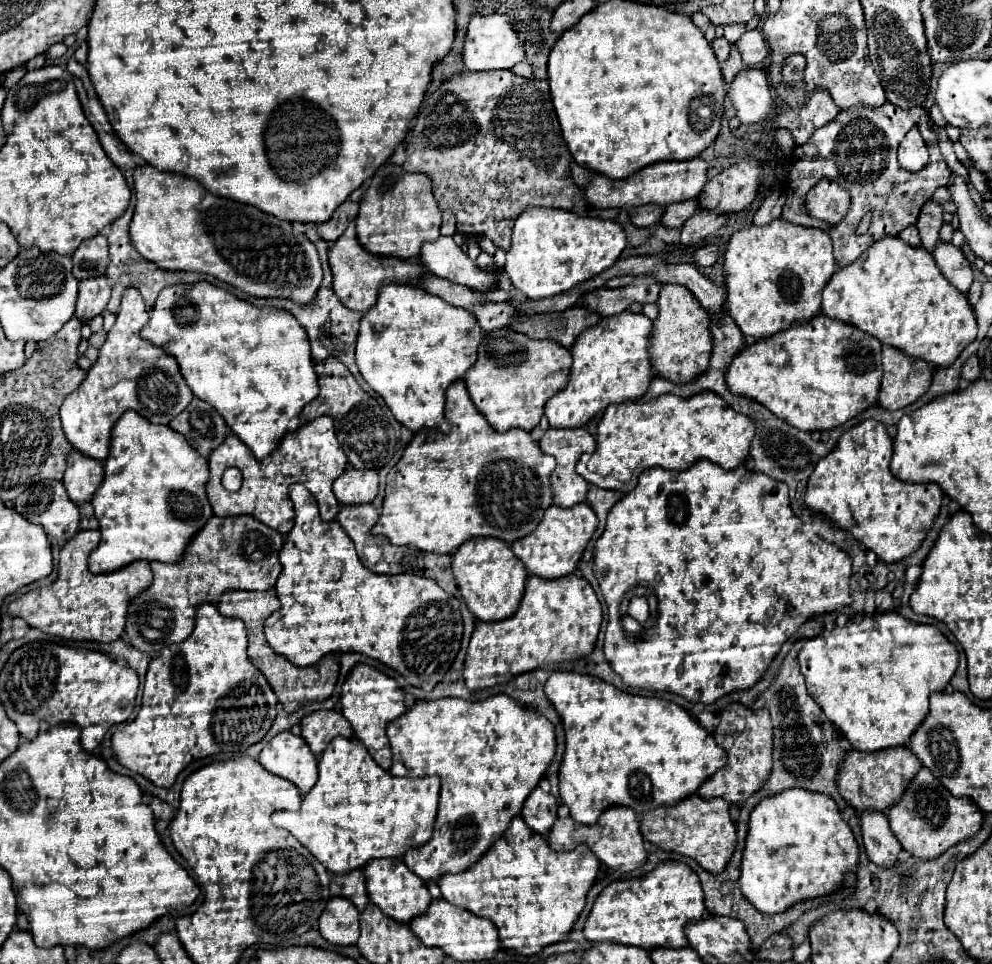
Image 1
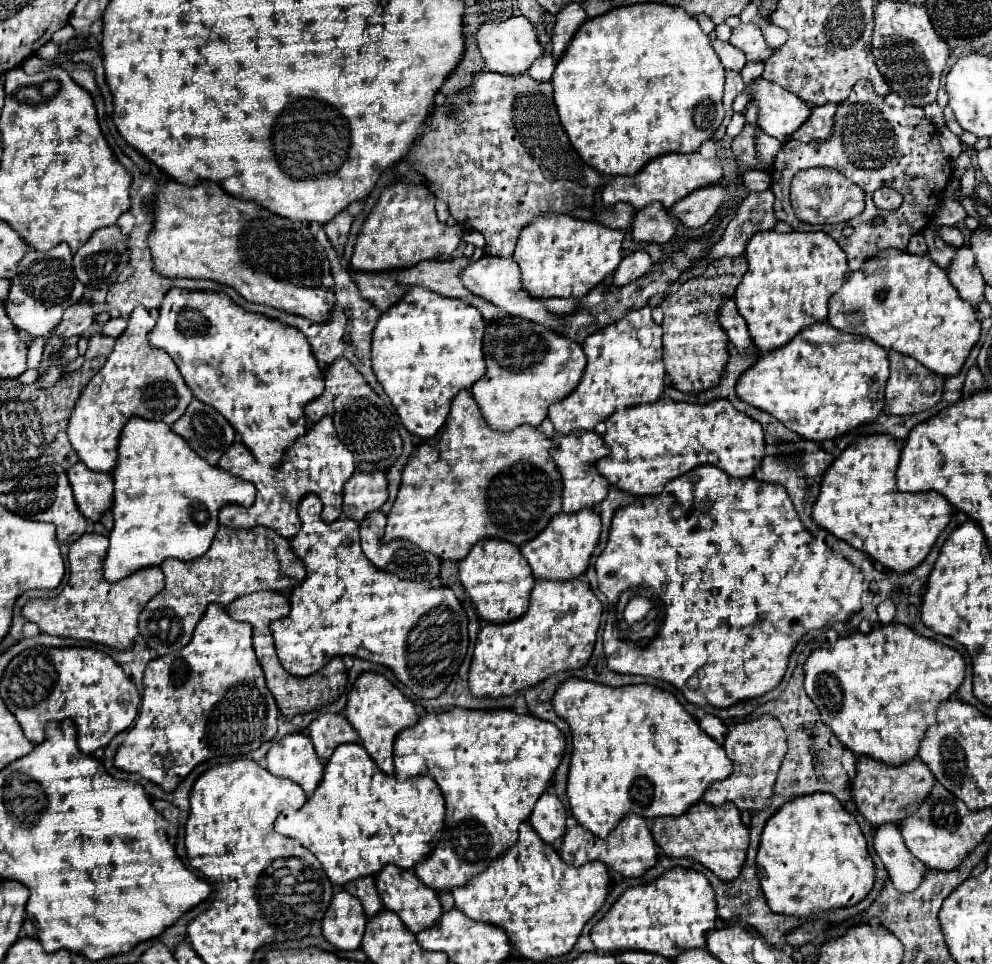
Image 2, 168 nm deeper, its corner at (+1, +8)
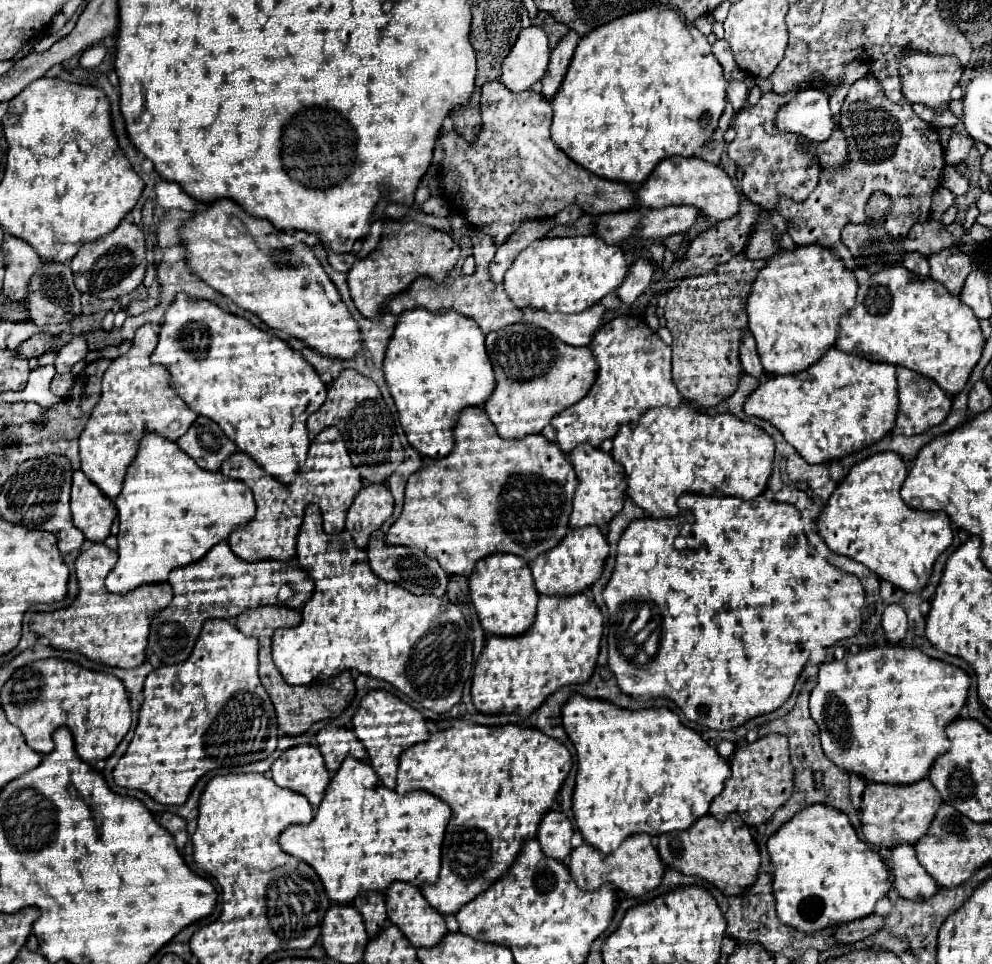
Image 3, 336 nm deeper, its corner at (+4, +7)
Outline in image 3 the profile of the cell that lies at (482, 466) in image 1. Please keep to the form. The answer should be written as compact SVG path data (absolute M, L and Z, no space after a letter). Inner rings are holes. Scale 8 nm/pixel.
M468 407L460 413L454 437L456 445L448 457L432 461L408 479L402 515L390 527L386 543L418 547L430 559L436 559L448 575L464 577L472 575L476 561L486 555L512 553L532 561L554 549L568 533L568 519L572 511L570 503L578 487L574 467L560 447L544 435L528 435L516 441L502 439L482 407Z

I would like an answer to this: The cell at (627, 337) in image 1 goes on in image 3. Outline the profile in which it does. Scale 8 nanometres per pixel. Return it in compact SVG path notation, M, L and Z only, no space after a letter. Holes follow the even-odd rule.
M616 317L606 323L592 339L590 349L598 359L598 379L590 393L570 409L552 419L558 433L558 445L568 455L578 443L600 447L604 439L612 439L618 427L636 421L654 407L676 409L682 397L670 375L670 347L638 317Z

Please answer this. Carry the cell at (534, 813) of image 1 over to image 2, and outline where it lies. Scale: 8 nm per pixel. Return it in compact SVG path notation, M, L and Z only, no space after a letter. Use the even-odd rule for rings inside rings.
M545 792L529 818L529 824L537 830L537 834L547 842L553 844L557 838L563 836L565 826L567 826L567 810L559 802L559 798L551 792Z

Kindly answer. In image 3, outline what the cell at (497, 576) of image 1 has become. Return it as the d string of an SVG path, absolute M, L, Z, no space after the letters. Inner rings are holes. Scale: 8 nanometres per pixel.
M498 553L480 559L474 573L468 577L468 585L478 619L486 633L498 637L512 637L522 635L532 627L538 605L538 591L532 581L530 567L522 557Z

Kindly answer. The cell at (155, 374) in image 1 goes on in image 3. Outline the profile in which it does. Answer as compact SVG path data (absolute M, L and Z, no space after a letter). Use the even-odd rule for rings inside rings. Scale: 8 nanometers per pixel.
M144 325L136 331L132 349L114 359L102 379L102 397L88 419L86 429L80 435L80 459L84 475L98 485L98 489L114 501L120 495L126 469L136 459L142 437L148 431L162 435L168 441L178 441L198 417L174 391L170 373L162 365L154 365L150 355L158 345L158 337L152 325Z

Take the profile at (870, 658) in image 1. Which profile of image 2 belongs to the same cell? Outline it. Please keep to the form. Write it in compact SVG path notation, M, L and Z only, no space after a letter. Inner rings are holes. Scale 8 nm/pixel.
M893 622L877 624L867 634L855 632L849 636L839 636L831 646L813 650L803 670L805 692L815 702L823 722L835 732L841 744L853 750L853 754L871 756L895 766L917 756L921 738L925 736L927 728L937 722L937 706L957 692L959 684L963 682L965 660L957 650L943 646L933 638L925 638L905 624Z

